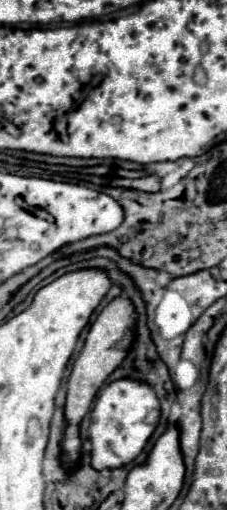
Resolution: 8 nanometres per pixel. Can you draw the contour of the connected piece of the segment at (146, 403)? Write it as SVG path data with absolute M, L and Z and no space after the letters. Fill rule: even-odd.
M119 379L107 385L91 411L91 425L89 425L89 455L91 467L101 469L117 469L131 463L147 445L149 437L153 435L159 423L159 401L153 389L147 383Z

